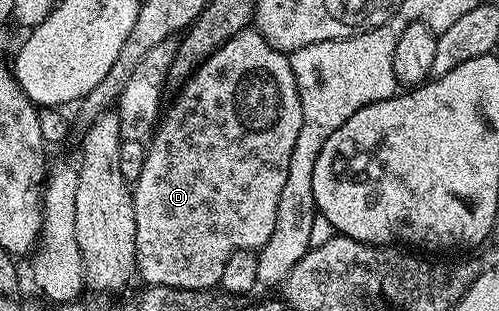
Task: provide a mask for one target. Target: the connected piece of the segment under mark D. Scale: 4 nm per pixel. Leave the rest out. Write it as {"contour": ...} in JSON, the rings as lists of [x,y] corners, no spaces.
{"contour":[[[254,30],[239,32],[232,40],[225,42],[225,46],[218,48],[192,74],[190,80],[178,91],[177,96],[179,98],[175,105],[168,114],[166,111],[165,117],[150,139],[145,170],[141,170],[141,178],[133,185],[133,206],[137,222],[135,266],[138,279],[143,279],[144,285],[205,292],[214,289],[222,281],[225,262],[232,252],[242,248],[258,250],[265,242],[269,242],[269,234],[273,234],[273,226],[277,222],[277,206],[281,202],[281,190],[285,190],[285,182],[289,178],[289,162],[293,158],[293,146],[297,144],[297,134],[301,134],[303,111],[288,53],[279,52],[269,46],[263,36]]]}

